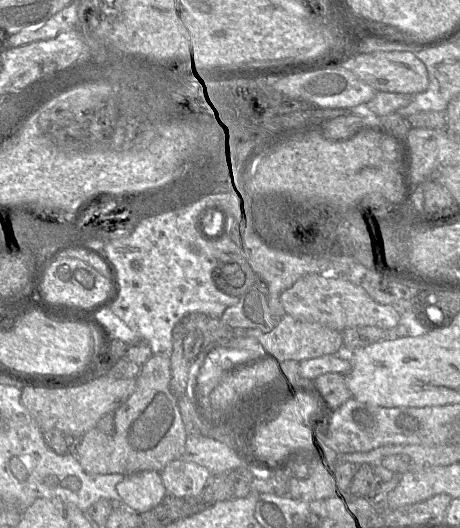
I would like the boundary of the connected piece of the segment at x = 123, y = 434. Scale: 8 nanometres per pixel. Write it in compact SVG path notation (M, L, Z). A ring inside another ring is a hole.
M152 355L142 366L136 377L136 388L130 397L114 412L114 433L105 434L92 429L82 437L76 459L89 474L132 475L144 471L161 472L168 464L177 460L183 453L187 432L178 406L178 398L170 390L171 369L167 355Z

